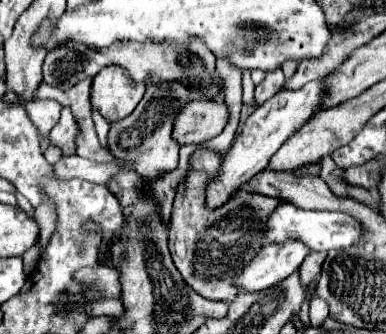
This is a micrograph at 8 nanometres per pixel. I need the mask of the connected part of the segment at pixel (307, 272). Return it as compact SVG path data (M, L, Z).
M316 251L306 257L306 261L300 267L300 283L302 285L308 285L310 281L314 281L320 275L320 267L322 267L324 259L326 259L326 255L324 253L316 253Z

